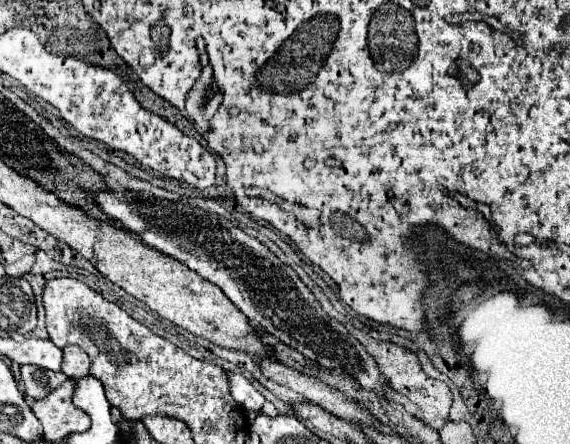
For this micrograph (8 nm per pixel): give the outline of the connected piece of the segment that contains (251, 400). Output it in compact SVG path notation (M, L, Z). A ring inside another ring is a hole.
M227 373L229 375L229 389L231 389L231 397L243 405L245 409L257 409L261 411L265 399L263 395L241 375L241 373Z

